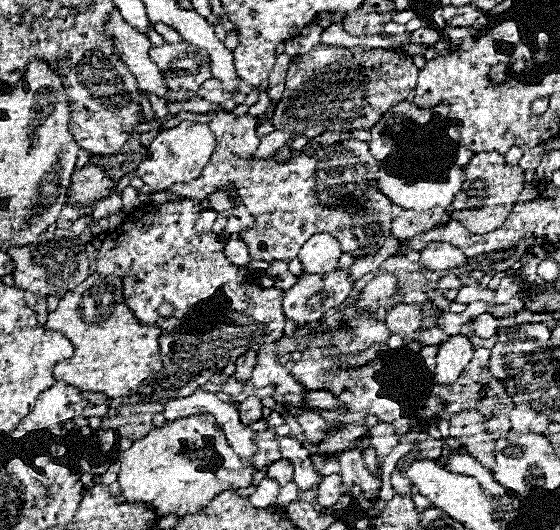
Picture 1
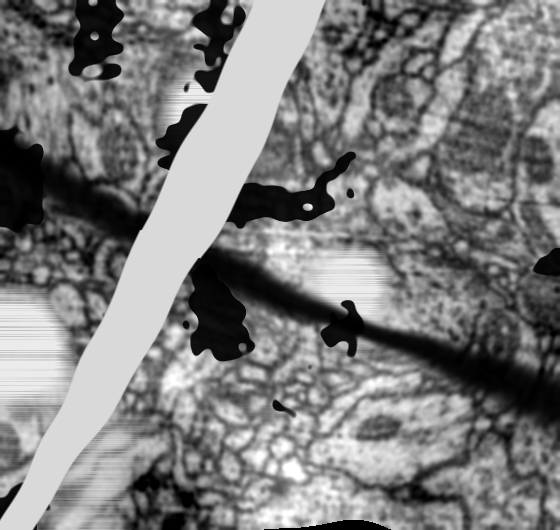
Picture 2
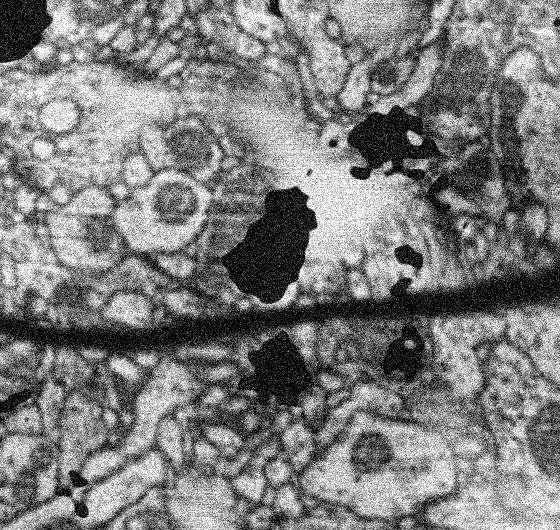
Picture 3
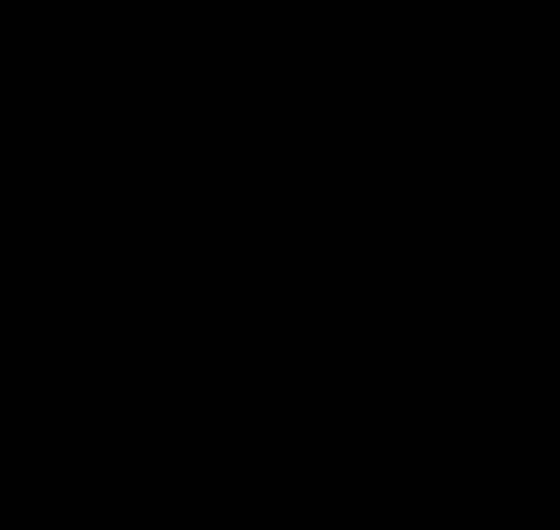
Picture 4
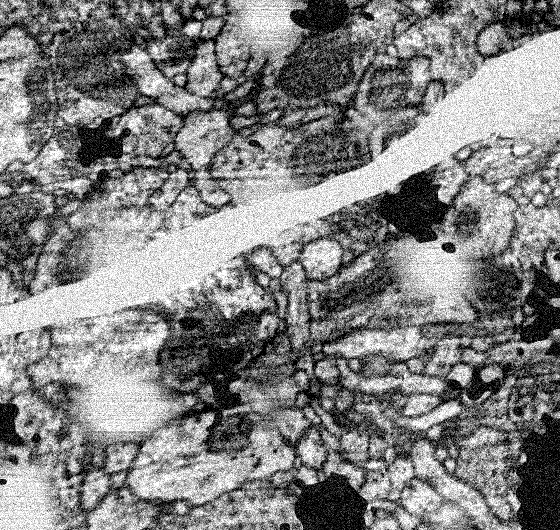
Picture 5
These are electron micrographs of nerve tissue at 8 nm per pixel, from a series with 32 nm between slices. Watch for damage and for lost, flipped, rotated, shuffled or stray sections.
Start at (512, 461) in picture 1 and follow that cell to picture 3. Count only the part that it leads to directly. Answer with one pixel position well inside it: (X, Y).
(27, 472)

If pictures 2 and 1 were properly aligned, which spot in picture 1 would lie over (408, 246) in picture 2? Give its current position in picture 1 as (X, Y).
(180, 189)

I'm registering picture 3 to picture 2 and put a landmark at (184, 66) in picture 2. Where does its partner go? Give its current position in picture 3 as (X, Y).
(252, 90)

